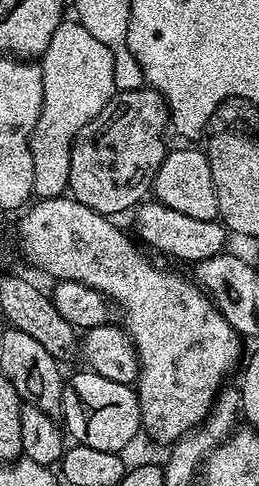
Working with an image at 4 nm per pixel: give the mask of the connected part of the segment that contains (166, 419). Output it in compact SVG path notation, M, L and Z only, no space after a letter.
M68 194L52 196L46 200L38 199L36 203L24 213L26 216L22 218L21 225L17 228L22 254L39 271L53 276L54 281L83 282L83 286L99 290L105 295L106 300L116 307L117 304L121 307L121 316L125 319L123 327L133 340L137 361L141 367L135 391L144 435L149 435L155 443L165 444L164 446L176 444L207 419L213 411L226 387L225 379L228 378L229 371L237 363L236 368L242 363L242 337L238 336L237 331L229 325L227 318L219 314L213 301L202 292L196 282L188 275L185 277L177 272L165 273L159 265L152 264L134 239L131 236L129 238L110 217L83 206L83 202L73 199Z

